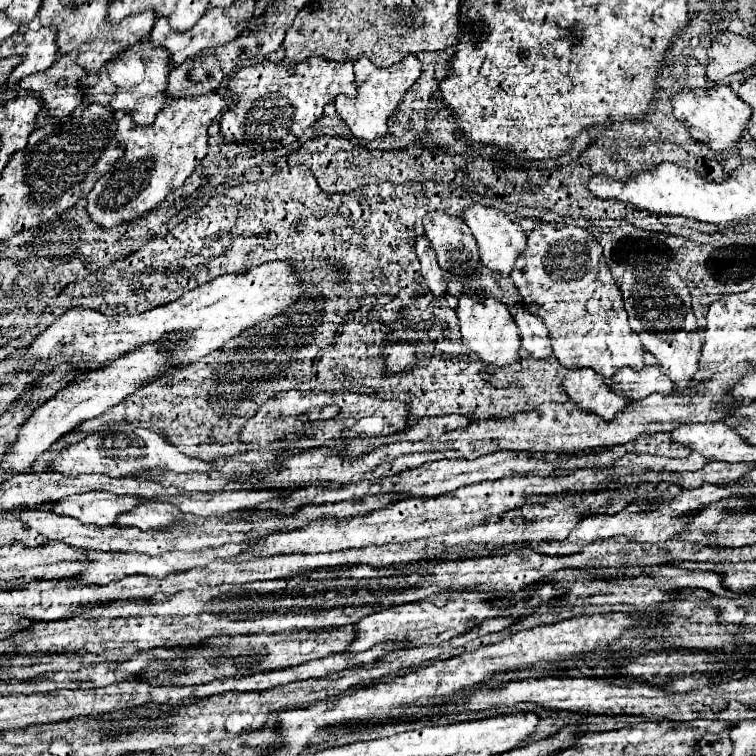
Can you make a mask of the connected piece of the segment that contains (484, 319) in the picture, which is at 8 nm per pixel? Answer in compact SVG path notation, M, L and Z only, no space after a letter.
M463 294L459 296L459 306L455 312L461 326L461 342L469 346L473 352L477 352L481 362L491 366L509 366L519 360L519 346L521 346L519 330L503 302L493 298L479 300Z

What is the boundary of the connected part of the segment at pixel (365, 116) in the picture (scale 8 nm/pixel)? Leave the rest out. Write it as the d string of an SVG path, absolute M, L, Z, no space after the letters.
M405 56L401 62L389 66L389 68L377 68L367 58L355 60L355 84L357 84L357 96L349 98L339 94L334 100L337 116L343 118L343 124L353 134L353 138L359 138L359 142L375 142L375 138L383 138L387 130L399 128L399 116L391 116L393 110L399 108L399 102L411 90L411 86L421 76L421 62L417 56Z

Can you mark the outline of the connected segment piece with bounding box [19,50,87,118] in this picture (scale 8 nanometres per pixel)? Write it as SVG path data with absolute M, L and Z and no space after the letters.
M73 50L61 56L49 70L31 74L19 82L25 92L39 96L49 118L65 118L83 102L79 84L87 74L75 58L77 54Z

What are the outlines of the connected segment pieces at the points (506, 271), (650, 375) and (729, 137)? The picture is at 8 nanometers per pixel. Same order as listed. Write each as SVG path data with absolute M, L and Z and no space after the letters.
M481 204L469 206L465 210L465 214L463 214L463 220L471 228L471 232L473 232L475 240L477 240L483 266L487 266L489 270L499 272L503 276L509 276L511 270L515 268L517 258L527 248L527 234L523 232L523 228L517 222L509 220L509 216L505 216L503 212L499 212L495 208L489 208L489 206L481 206Z
M645 366L635 372L631 368L623 368L615 372L615 378L609 378L611 386L619 390L619 394L627 394L627 398L647 398L651 394L671 394L673 382L659 370L659 366Z
M717 86L713 90L707 90L705 94L687 92L673 98L675 116L683 122L689 122L689 130L693 130L695 136L705 140L711 148L715 148L719 154L731 150L743 136L743 130L747 128L751 108L731 90L731 86Z

